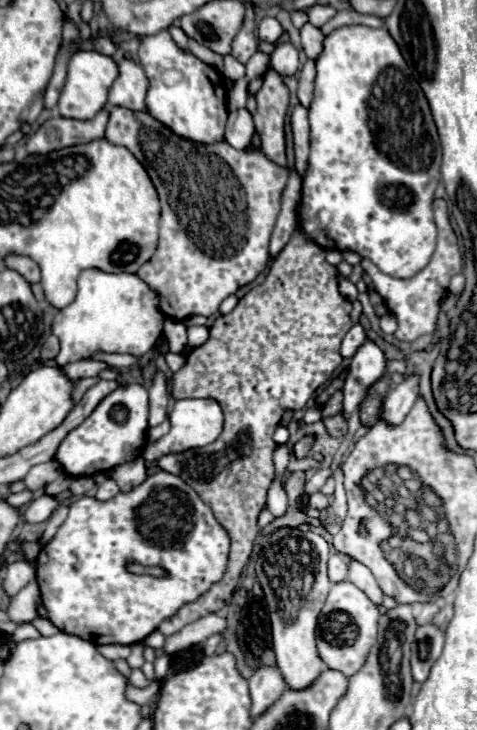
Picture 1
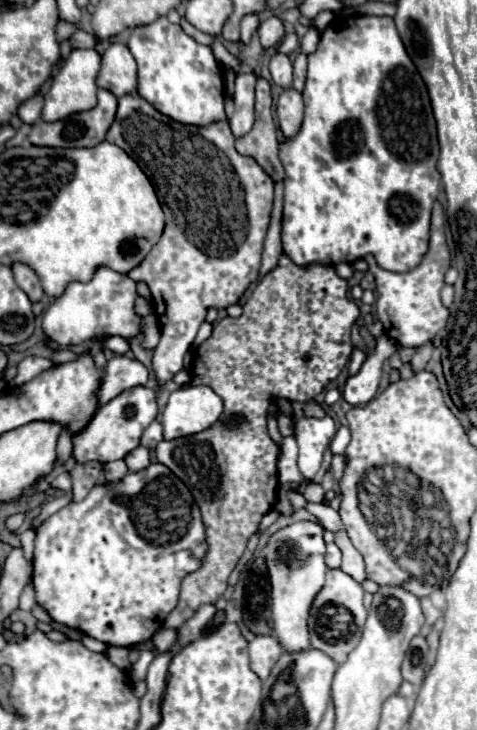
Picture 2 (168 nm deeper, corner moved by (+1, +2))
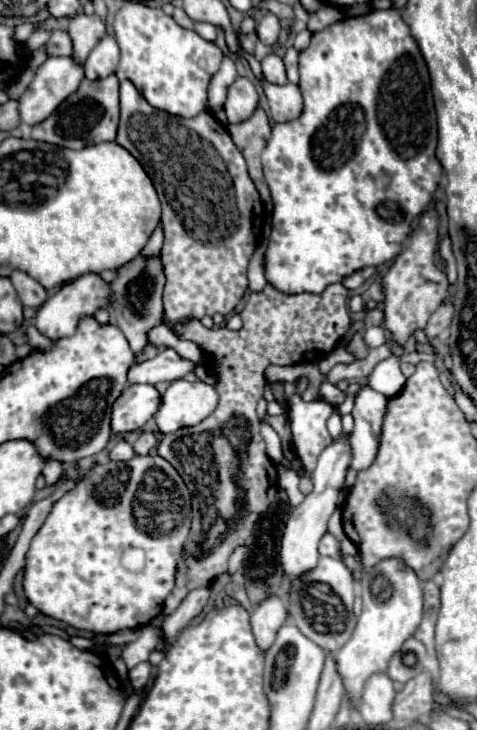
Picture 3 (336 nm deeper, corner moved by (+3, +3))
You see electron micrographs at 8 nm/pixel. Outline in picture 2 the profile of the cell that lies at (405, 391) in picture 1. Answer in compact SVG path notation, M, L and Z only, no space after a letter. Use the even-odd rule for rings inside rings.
M429 340L429 344L423 344L421 348L417 348L417 352L413 354L413 360L411 360L415 372L421 372L425 368L425 364L431 358L431 352L433 352L433 342L431 340Z

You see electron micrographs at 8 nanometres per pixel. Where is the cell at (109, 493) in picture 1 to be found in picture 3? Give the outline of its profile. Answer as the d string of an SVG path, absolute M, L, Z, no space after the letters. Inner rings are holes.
M119 441L119 443L111 449L111 453L109 453L109 459L111 459L111 461L127 461L127 459L131 459L131 457L135 457L135 451L133 451L133 447L131 447L127 441Z

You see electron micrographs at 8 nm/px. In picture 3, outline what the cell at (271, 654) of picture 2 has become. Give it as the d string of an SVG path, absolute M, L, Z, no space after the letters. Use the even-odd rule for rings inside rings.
M281 597L265 599L261 605L255 607L255 611L251 613L251 629L261 653L265 653L271 647L279 627L283 627L287 619L289 615L285 609L285 601Z

